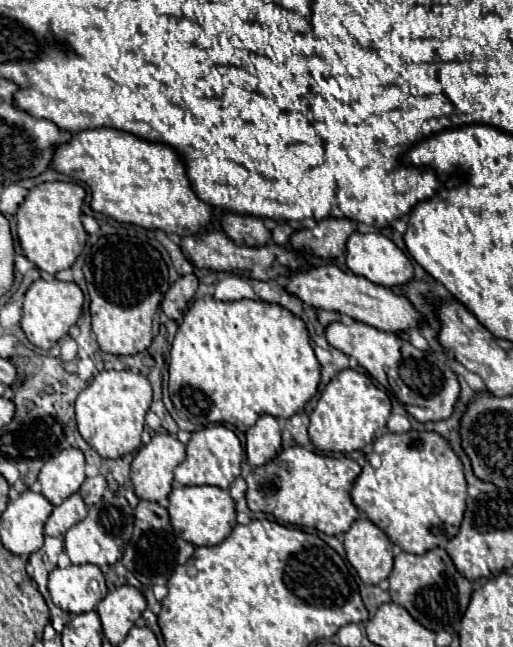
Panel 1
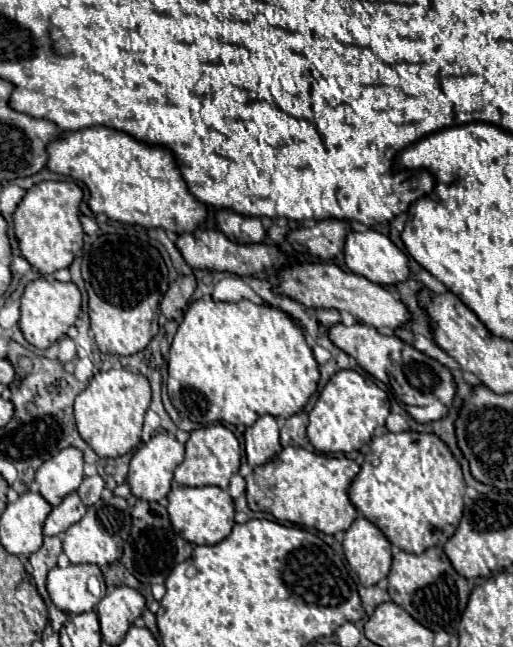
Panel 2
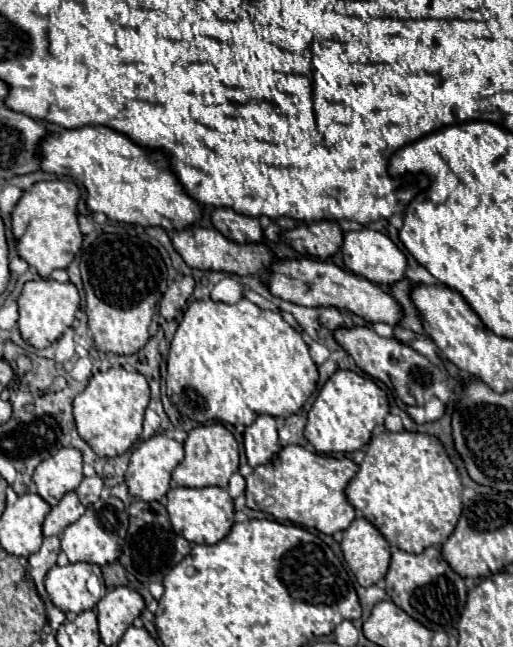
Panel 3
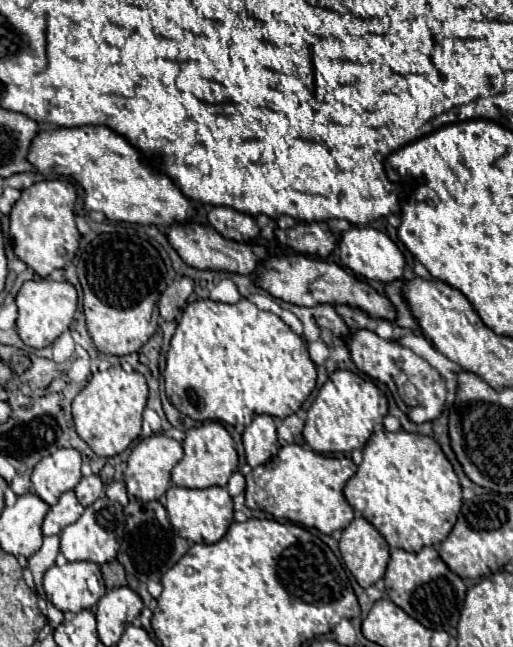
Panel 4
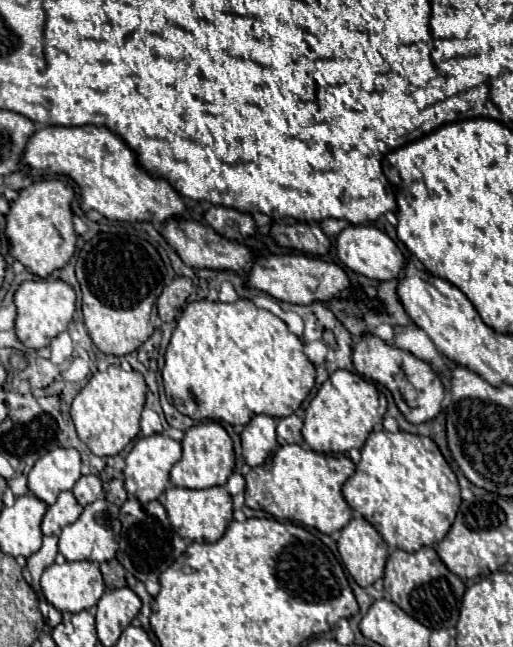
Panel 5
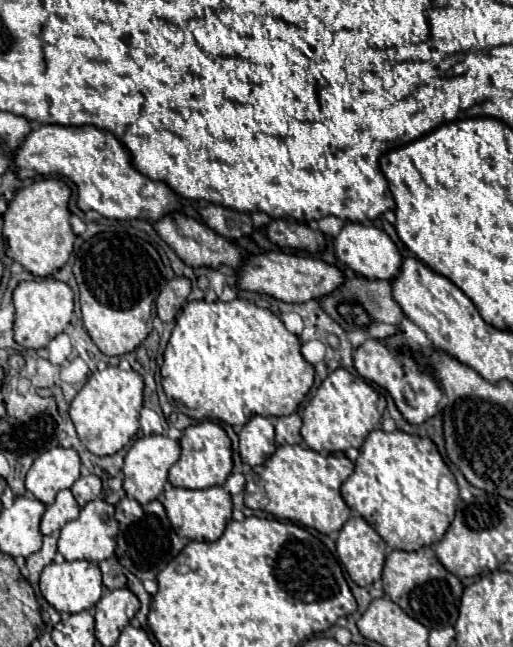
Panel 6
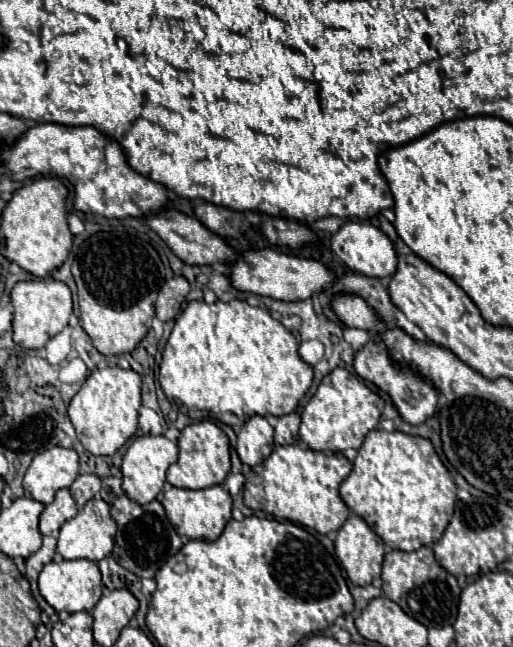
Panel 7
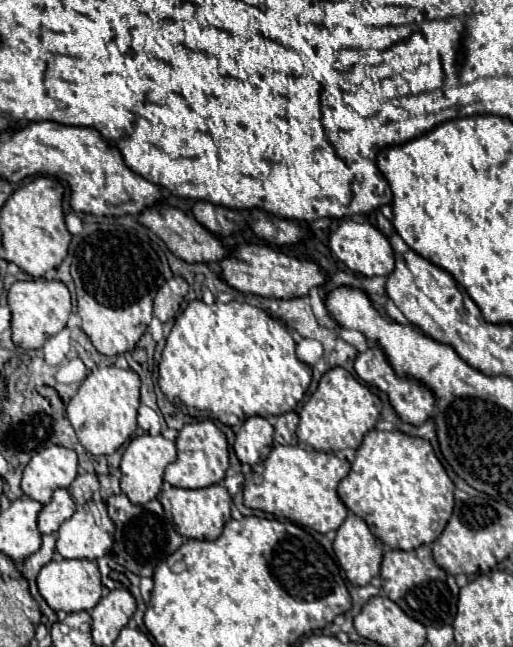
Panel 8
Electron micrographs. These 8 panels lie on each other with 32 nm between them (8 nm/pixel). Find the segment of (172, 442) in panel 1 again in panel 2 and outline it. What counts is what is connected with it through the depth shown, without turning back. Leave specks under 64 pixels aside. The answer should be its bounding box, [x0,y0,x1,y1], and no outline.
[128,434,184,502]

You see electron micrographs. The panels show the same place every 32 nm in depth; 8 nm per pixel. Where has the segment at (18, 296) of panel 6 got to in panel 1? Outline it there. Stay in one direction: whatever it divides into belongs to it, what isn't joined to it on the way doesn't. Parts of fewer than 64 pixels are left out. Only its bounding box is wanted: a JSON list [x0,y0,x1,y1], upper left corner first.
[20,278,84,350]

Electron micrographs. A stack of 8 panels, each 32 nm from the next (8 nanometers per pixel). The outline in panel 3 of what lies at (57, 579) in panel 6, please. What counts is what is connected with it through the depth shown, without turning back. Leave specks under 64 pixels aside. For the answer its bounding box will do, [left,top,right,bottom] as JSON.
[44,562,106,614]

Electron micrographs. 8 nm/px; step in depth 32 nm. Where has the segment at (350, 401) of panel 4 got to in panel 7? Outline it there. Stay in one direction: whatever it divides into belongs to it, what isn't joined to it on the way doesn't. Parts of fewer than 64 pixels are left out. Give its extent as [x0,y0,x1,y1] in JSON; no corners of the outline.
[300,368,384,452]

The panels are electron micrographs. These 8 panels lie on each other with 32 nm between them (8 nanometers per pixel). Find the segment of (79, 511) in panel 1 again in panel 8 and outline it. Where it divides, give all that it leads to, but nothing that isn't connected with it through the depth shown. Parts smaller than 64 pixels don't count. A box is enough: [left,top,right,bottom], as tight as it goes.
[38,490,76,534]

